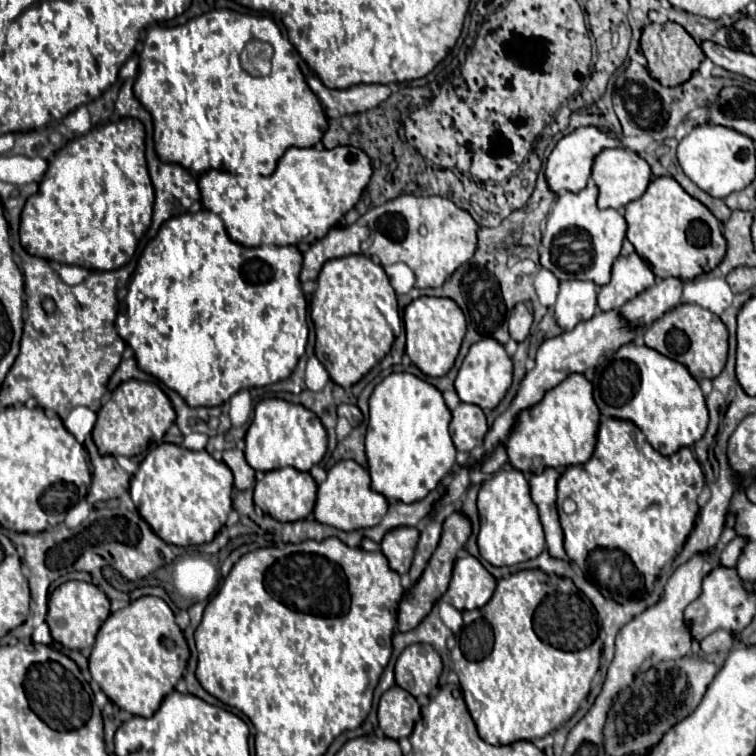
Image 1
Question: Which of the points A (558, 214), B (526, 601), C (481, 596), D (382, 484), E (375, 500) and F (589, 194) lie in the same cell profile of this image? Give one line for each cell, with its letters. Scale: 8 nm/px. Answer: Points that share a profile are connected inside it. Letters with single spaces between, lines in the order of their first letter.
A F
B
C
D
E

